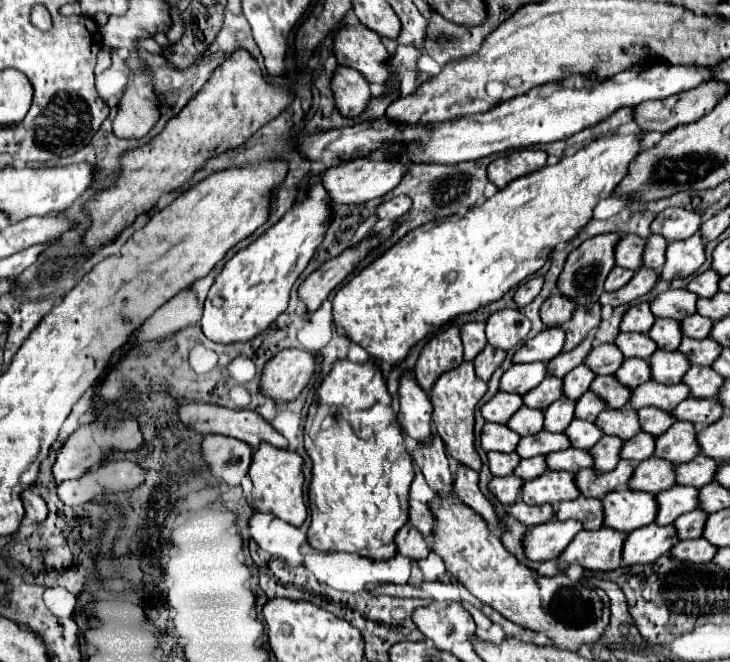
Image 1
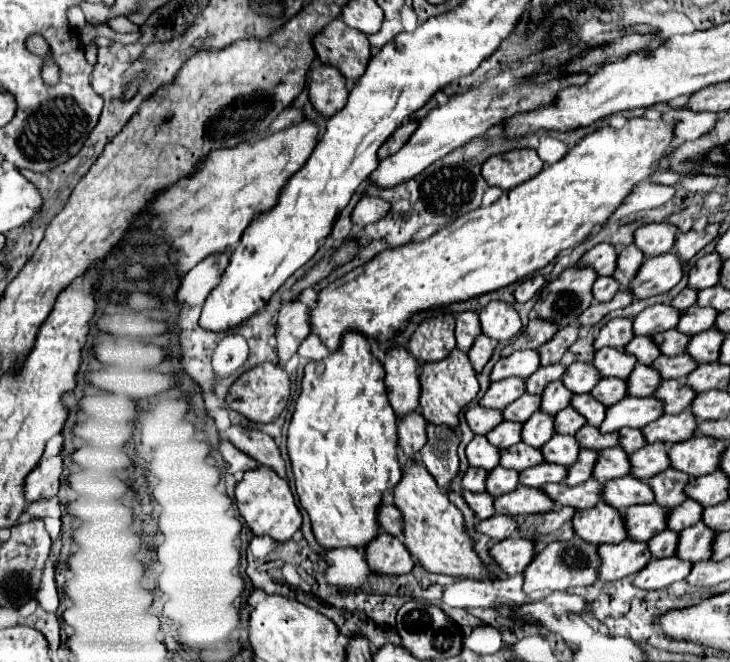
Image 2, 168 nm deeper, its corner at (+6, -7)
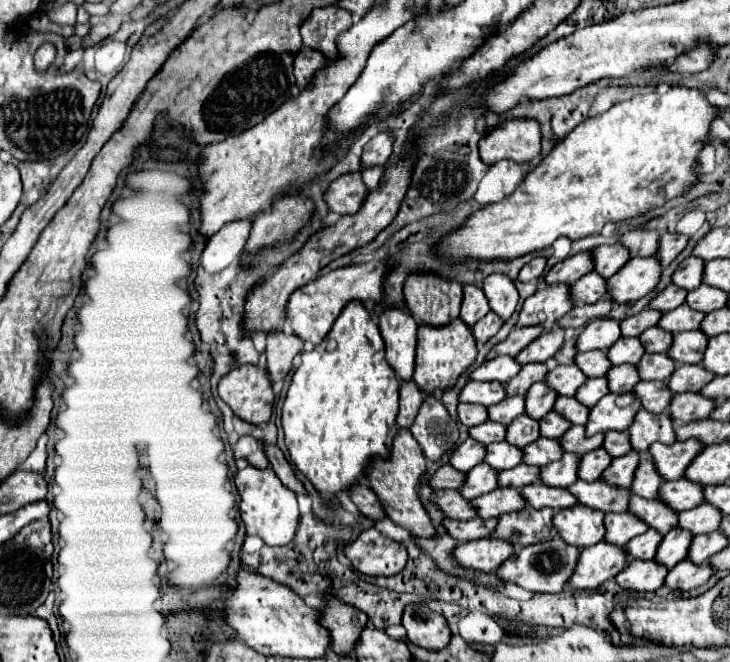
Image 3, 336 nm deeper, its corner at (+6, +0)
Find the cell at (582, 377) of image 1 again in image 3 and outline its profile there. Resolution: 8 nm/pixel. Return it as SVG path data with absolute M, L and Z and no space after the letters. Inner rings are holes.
M546 381L532 385L526 393L526 413L534 419L544 417L546 413L552 411L552 405L556 403L556 395L558 393L552 393L552 389L548 389Z

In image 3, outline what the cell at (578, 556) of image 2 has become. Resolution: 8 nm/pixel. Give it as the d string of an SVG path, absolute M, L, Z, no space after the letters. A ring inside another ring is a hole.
M556 537L550 541L528 545L518 555L512 555L508 561L500 565L498 577L502 581L512 581L532 593L560 593L568 585L576 569L578 557L580 557L580 549L576 549L576 545L568 545L566 541L560 541L560 537Z

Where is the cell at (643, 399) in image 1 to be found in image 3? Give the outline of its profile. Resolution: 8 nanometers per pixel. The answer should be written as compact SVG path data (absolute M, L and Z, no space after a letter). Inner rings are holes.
M610 393L610 395L602 397L602 401L590 409L586 433L596 435L600 431L606 433L612 429L624 431L624 429L628 429L628 425L632 425L640 407L642 405L634 395Z

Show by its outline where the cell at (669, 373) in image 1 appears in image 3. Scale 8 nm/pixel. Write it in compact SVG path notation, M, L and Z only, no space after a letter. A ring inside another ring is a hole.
M616 365L608 371L608 387L612 393L632 393L640 381L636 365Z

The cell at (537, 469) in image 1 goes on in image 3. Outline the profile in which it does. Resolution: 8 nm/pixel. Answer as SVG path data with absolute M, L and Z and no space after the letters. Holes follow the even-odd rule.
M480 463L476 465L474 469L468 471L466 475L466 483L460 487L460 493L466 497L466 499L476 499L488 491L494 491L498 485L496 485L496 475L500 471L498 469L490 469L488 463Z

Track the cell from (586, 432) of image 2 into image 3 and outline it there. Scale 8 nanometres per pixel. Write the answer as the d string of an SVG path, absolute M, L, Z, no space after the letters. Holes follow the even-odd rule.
M572 425L562 437L560 437L560 445L564 447L564 451L572 451L578 455L584 455L588 451L594 451L598 447L602 447L604 443L604 433L598 433L594 437L588 437L584 433L584 425Z

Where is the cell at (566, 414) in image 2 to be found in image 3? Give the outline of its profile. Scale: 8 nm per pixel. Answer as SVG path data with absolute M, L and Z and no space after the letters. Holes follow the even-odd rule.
M548 413L546 417L540 419L540 435L542 437L558 439L568 429L570 429L570 425L568 425L568 421L564 421L564 417L560 417L560 413Z

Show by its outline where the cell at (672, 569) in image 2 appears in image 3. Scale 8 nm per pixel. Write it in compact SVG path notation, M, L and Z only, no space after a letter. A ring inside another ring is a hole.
M632 559L624 573L616 575L616 583L632 591L656 591L664 585L666 575L668 569L664 569L664 565L656 565L656 561Z

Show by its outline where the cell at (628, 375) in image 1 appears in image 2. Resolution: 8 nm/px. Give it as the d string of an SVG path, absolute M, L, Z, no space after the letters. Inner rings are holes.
M602 378L600 384L596 384L590 394L604 406L612 406L616 402L620 402L626 396L626 388L624 388L626 380L612 380L612 378Z

